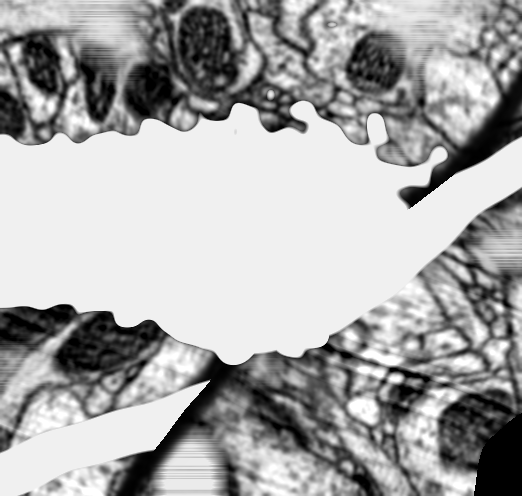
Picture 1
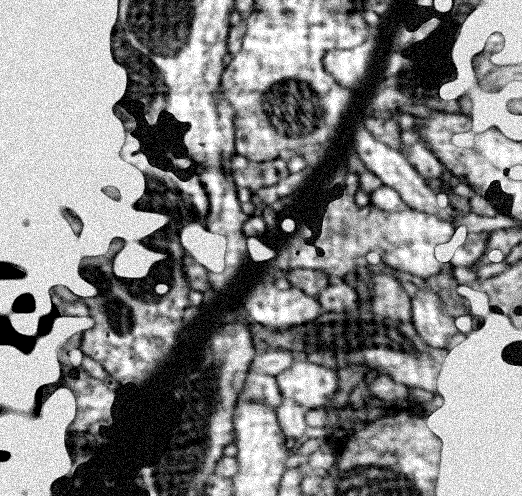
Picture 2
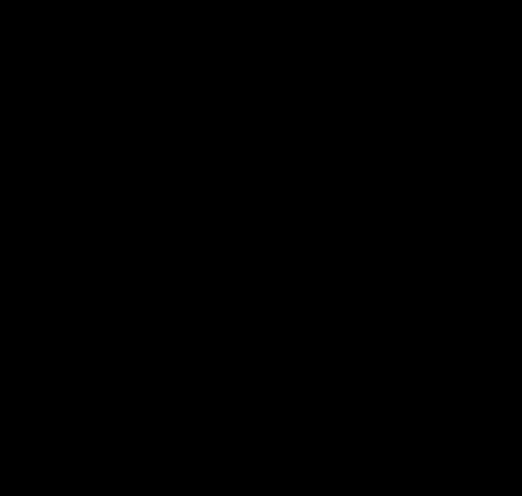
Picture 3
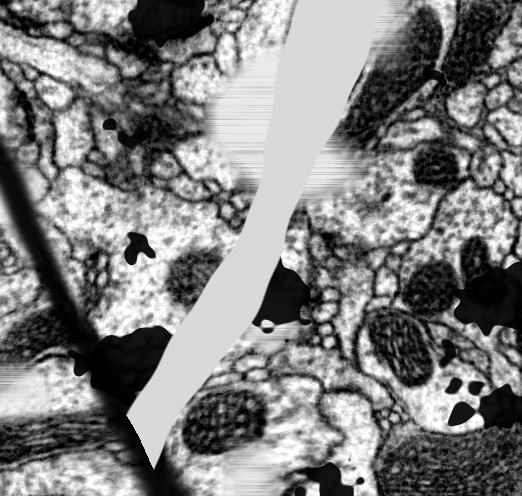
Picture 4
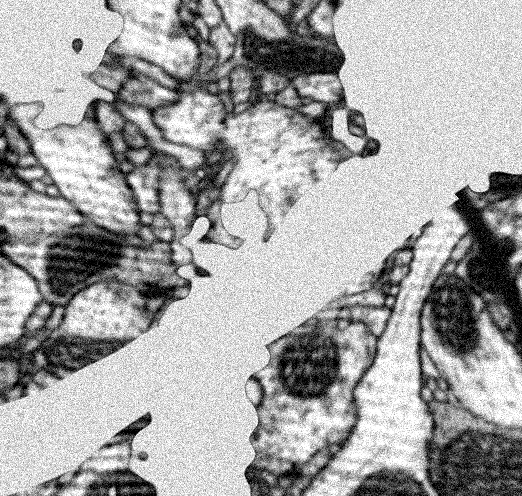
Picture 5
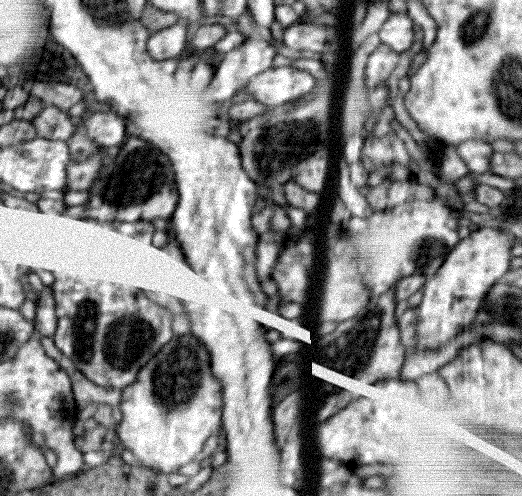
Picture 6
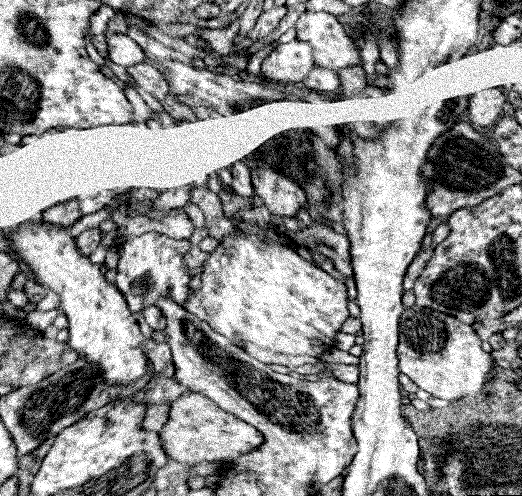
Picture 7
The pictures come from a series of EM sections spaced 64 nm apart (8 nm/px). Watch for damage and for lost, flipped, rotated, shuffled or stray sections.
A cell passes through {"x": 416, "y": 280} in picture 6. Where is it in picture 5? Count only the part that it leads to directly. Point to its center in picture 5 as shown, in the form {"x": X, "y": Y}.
{"x": 160, "y": 226}

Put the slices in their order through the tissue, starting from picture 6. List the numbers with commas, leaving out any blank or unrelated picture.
6, 7, 5, 2, 4, 1

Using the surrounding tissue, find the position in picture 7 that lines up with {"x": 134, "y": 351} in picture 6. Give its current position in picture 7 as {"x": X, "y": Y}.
{"x": 455, "y": 299}

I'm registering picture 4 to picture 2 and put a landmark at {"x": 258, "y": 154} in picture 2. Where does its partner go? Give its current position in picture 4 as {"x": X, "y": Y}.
{"x": 297, "y": 379}

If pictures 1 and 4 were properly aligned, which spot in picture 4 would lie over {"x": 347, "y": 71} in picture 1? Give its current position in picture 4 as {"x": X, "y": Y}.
{"x": 264, "y": 401}

